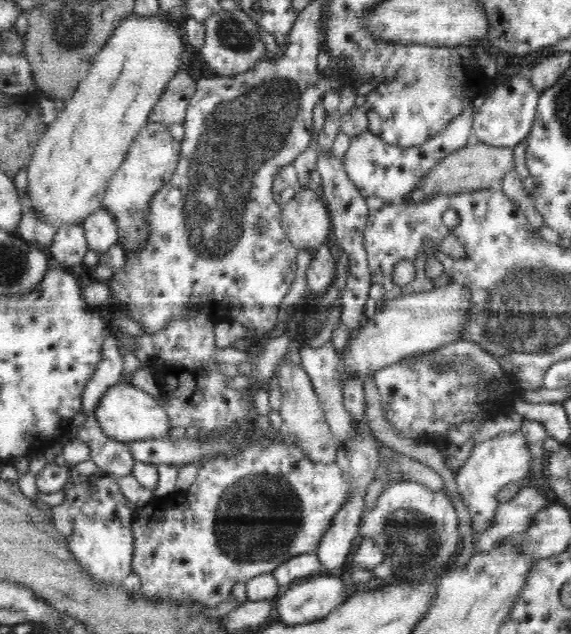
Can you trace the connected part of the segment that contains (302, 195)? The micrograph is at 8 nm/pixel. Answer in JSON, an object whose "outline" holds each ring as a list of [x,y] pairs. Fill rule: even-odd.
{"outline":[[[301,188],[281,207],[281,221],[294,249],[307,249],[311,254],[328,238],[330,215],[324,201],[312,188]]]}

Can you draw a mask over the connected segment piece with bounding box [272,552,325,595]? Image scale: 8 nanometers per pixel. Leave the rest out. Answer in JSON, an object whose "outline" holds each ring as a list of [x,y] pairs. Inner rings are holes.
{"outline":[[[316,552],[308,554],[300,554],[290,560],[286,560],[284,564],[280,564],[276,570],[272,572],[272,576],[278,581],[279,595],[284,595],[293,585],[300,583],[308,577],[314,577],[324,573],[322,563],[318,559]]]}

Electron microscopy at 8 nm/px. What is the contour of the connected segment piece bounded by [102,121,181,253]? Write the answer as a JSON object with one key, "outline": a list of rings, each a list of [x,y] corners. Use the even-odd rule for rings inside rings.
{"outline":[[[148,122],[139,130],[132,141],[122,164],[110,178],[108,190],[104,193],[102,207],[112,213],[118,225],[118,244],[124,252],[137,251],[147,241],[147,213],[151,198],[161,192],[174,176],[179,161],[180,141],[170,135],[170,128],[164,124]]]}

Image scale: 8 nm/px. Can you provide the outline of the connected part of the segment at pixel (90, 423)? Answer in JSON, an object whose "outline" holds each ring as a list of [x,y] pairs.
{"outline":[[[88,417],[77,430],[76,439],[90,446],[89,458],[102,470],[102,474],[128,476],[136,459],[127,442],[120,442],[103,433],[94,417]]]}

